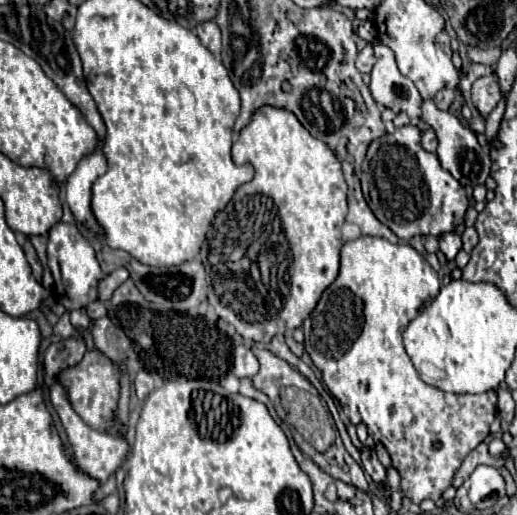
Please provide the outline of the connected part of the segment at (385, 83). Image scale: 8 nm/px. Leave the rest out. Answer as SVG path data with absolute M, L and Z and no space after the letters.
M381 43L375 45L375 67L371 71L371 95L373 99L383 105L397 111L405 111L413 123L421 117L421 95L411 79L401 75L393 51Z

